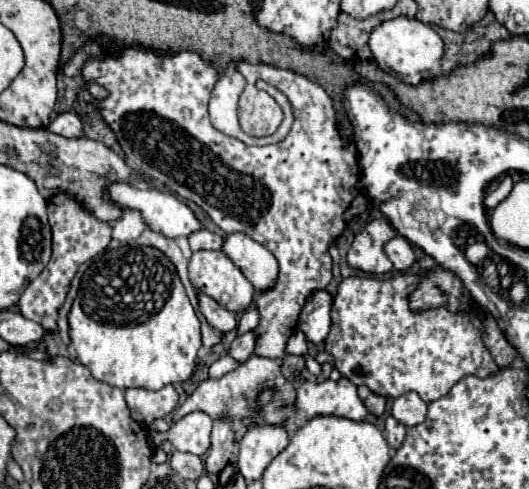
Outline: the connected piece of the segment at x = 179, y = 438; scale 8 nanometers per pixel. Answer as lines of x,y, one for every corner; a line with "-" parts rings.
191,413
169,427
167,439
177,451
189,451
195,455
203,455
211,447
209,443
211,427
213,427
213,421
209,415

